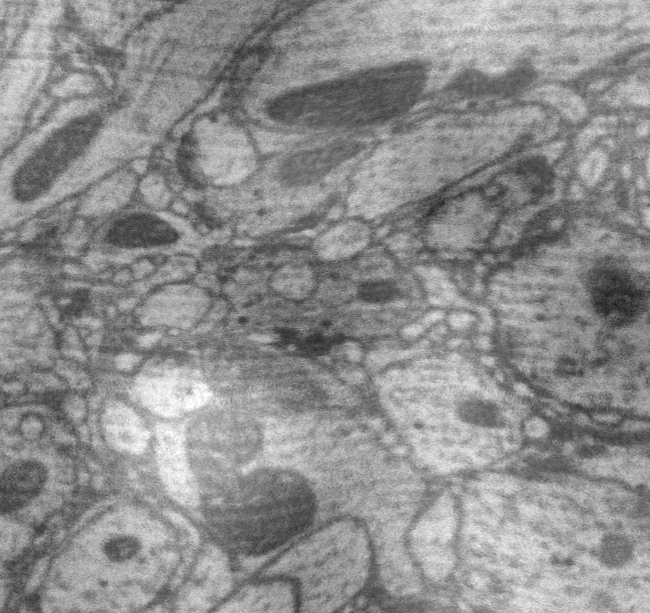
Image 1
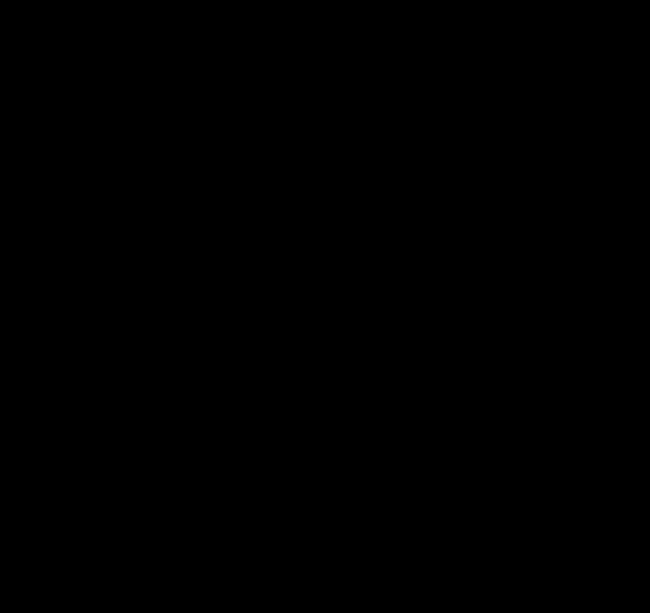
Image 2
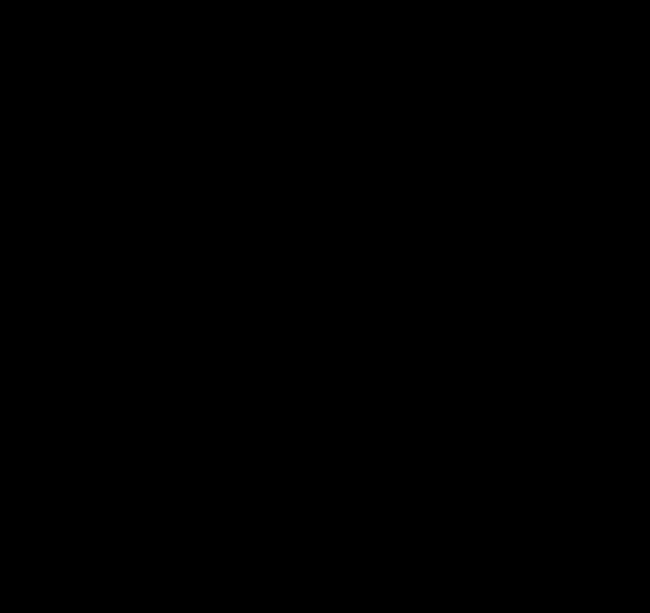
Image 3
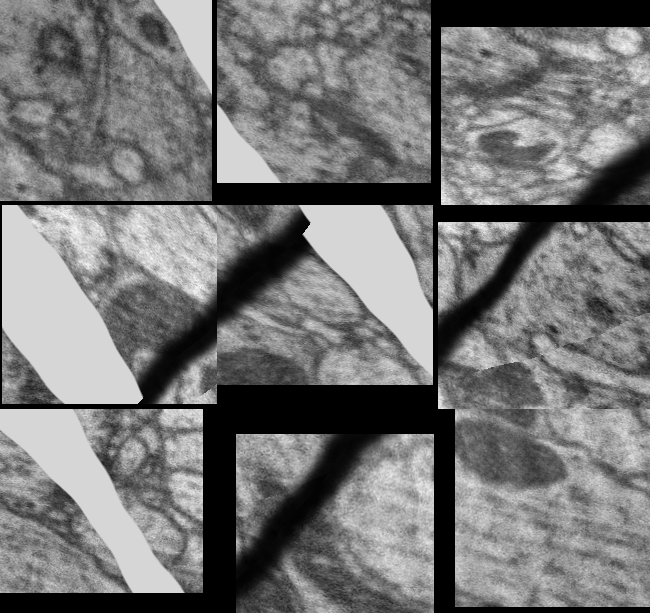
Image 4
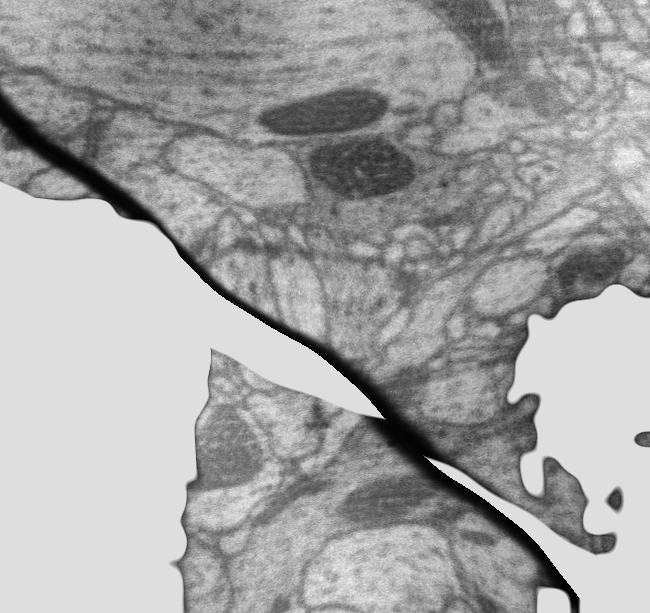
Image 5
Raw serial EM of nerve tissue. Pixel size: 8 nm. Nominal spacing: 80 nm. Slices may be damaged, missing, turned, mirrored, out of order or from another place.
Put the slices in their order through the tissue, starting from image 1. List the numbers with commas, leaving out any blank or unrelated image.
1, 4, 5

